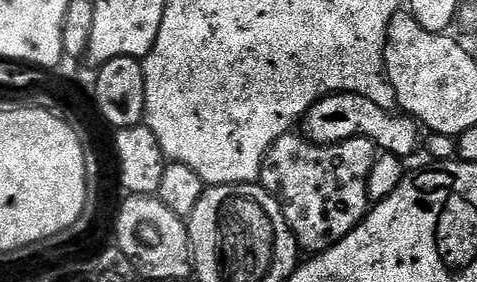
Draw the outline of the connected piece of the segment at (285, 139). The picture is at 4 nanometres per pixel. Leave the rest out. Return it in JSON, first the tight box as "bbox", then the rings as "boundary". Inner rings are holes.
{"bbox":[260,134,378,253],"boundary":[[[286,134],[273,143],[261,164],[260,183],[276,196],[302,253],[325,252],[365,219],[371,207],[365,183],[378,155],[372,142],[358,136],[338,144],[314,144],[304,135]]]}

